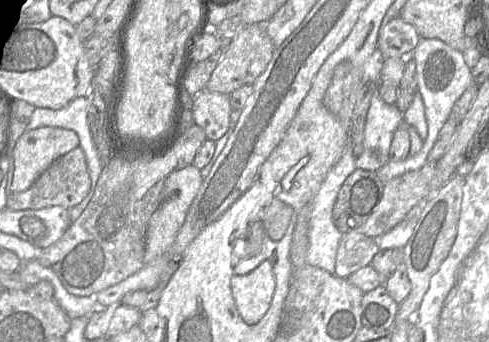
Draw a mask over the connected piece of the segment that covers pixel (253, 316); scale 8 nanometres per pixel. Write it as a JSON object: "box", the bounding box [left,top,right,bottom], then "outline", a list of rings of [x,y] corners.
{"box":[231,260,275,323],"outline":[[[266,260],[249,274],[234,275],[231,289],[244,323],[257,323],[267,312],[274,295],[275,276],[272,263]]]}

